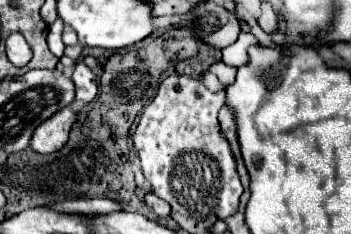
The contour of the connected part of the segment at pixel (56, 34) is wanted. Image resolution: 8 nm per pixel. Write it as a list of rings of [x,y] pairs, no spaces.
[[[57,17],[54,24],[50,26],[50,34],[48,34],[48,46],[54,52],[55,56],[62,56],[64,54],[64,42],[62,42],[62,26],[64,22],[60,17]]]

